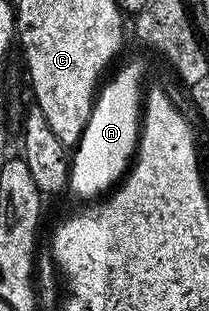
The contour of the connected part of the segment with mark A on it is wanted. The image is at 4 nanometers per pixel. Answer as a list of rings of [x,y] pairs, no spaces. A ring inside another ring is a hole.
[[[130,61],[108,83],[106,81],[97,94],[91,116],[87,121],[87,127],[83,131],[83,137],[73,150],[69,166],[69,192],[72,191],[82,199],[88,199],[84,201],[93,200],[103,194],[102,191],[110,184],[110,186],[113,186],[127,170],[130,156],[135,152],[139,142],[139,128],[142,123],[140,112],[142,91],[140,95],[140,87],[145,71],[146,65],[144,62]]]

